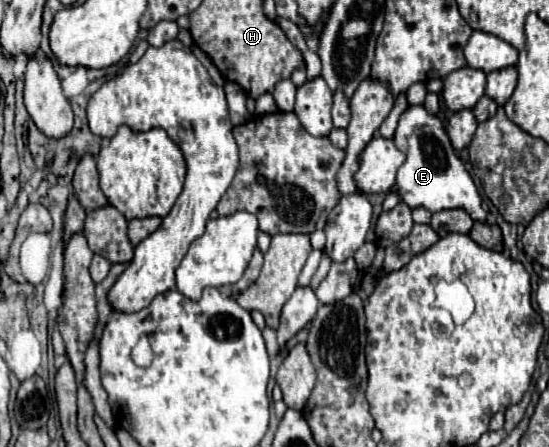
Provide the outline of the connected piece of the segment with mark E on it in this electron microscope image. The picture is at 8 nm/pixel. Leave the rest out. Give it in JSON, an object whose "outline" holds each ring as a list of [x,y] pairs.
{"outline":[[[408,106],[408,110],[398,120],[394,144],[406,154],[406,162],[398,170],[396,184],[402,200],[410,208],[424,206],[430,212],[462,208],[472,216],[472,220],[482,224],[486,222],[480,194],[460,158],[454,156],[454,148],[450,146],[448,134],[438,116],[428,114],[424,106]]]}

